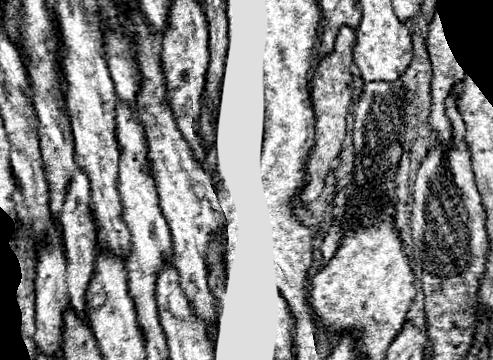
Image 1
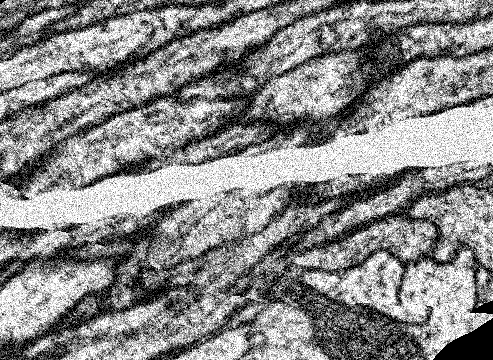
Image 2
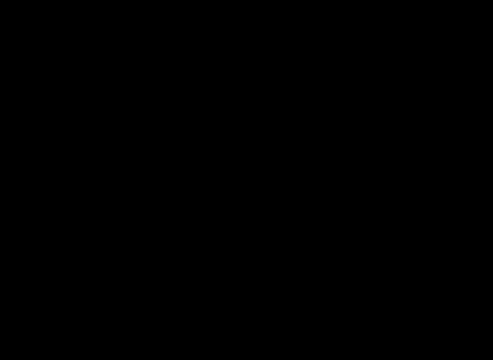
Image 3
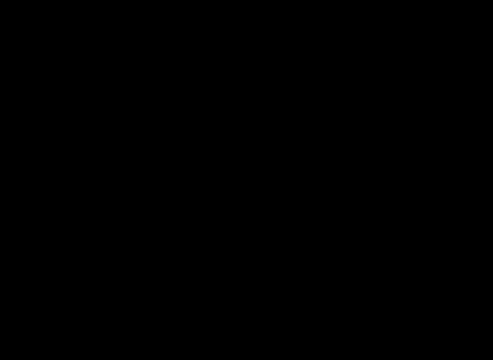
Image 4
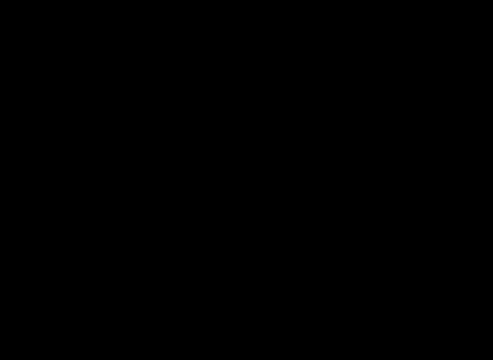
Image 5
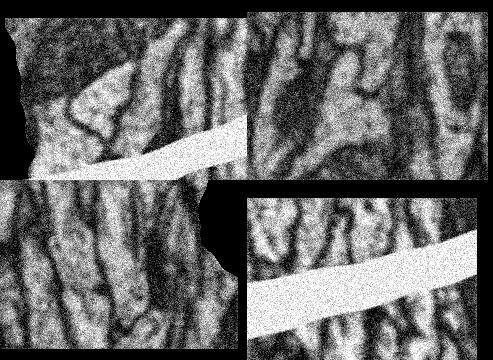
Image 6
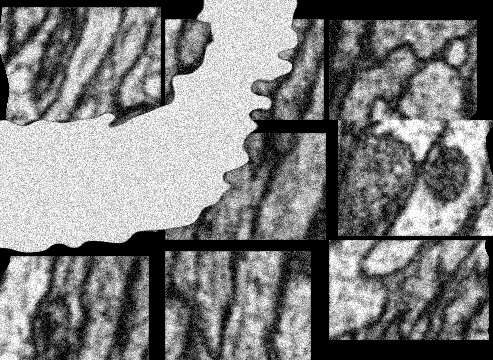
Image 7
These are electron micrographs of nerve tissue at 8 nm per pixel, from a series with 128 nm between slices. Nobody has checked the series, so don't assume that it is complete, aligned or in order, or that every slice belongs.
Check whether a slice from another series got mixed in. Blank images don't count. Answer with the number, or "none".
none

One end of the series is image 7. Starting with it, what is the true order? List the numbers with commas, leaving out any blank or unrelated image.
7, 2, 6, 1

